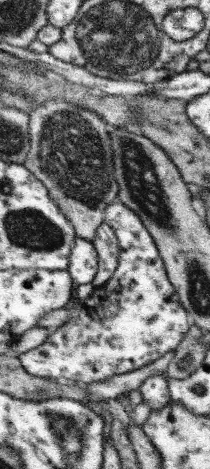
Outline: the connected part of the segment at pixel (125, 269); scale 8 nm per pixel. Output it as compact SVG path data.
M117 199L107 206L104 222L114 230L119 244L117 269L108 282L94 287L88 298L79 300L76 306L69 310L66 324L50 328L49 336L43 344L25 353L16 354L21 365L34 376L88 385L91 382L106 380L115 374L138 370L158 360L168 351L174 351L185 339L191 324L190 318L180 302L177 290L168 278L156 243L140 217Z

